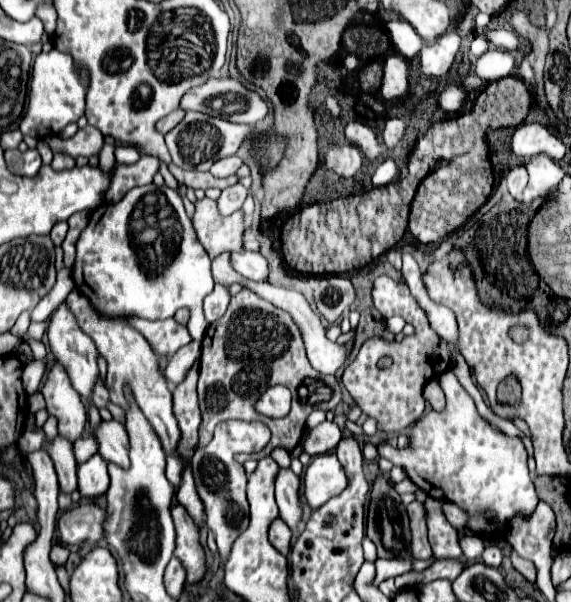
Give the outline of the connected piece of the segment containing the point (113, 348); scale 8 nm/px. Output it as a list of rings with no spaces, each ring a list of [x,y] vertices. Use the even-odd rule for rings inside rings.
[[[72,290],[66,298],[66,306],[70,306],[70,312],[74,314],[80,330],[90,336],[98,348],[98,352],[106,358],[108,362],[108,390],[110,390],[110,402],[120,406],[120,408],[130,408],[130,400],[124,394],[124,388],[128,386],[134,402],[138,404],[138,408],[142,410],[142,414],[146,416],[146,420],[152,424],[154,432],[158,434],[160,442],[162,442],[162,450],[166,454],[172,456],[180,456],[178,454],[178,444],[182,438],[182,432],[178,428],[178,420],[174,416],[172,410],[172,392],[168,388],[168,382],[164,378],[164,372],[160,368],[158,356],[152,352],[150,344],[142,338],[142,334],[138,334],[134,328],[126,326],[126,322],[122,318],[110,320],[110,318],[100,318],[98,312],[92,308],[90,300],[80,294],[78,290]]]

